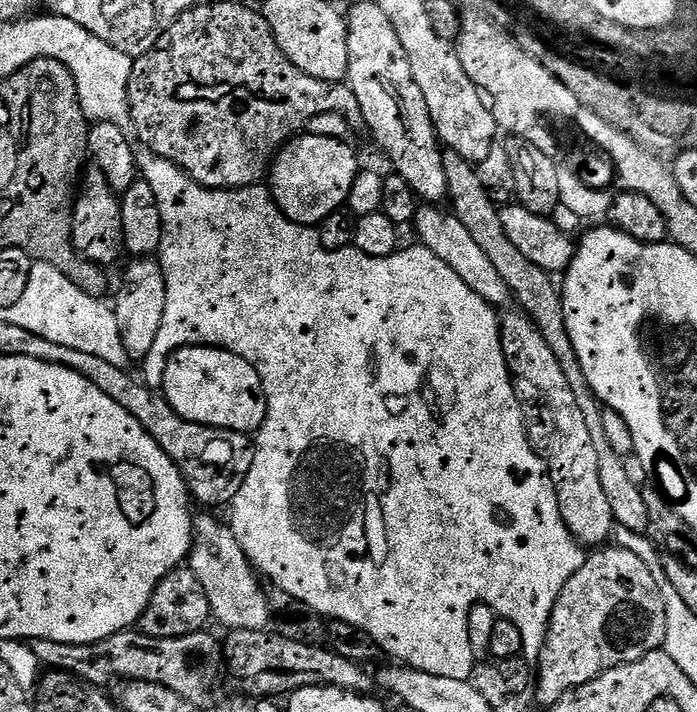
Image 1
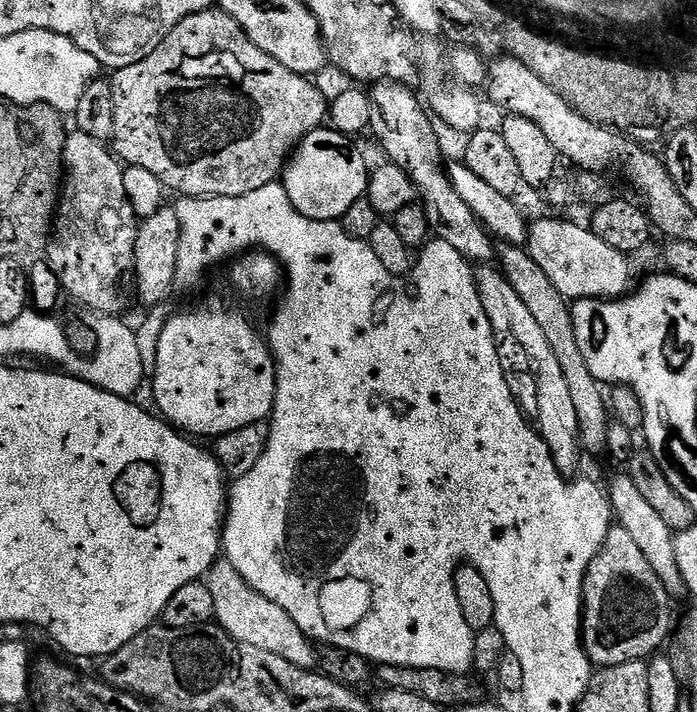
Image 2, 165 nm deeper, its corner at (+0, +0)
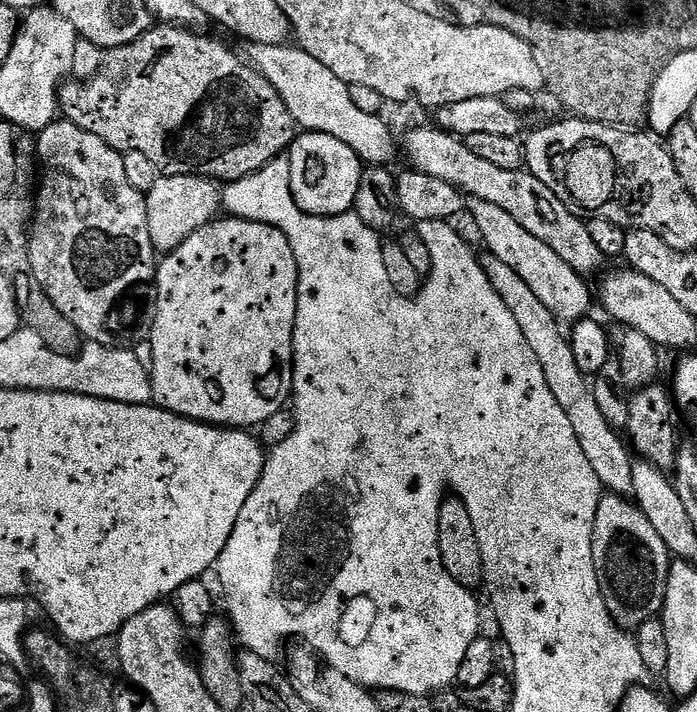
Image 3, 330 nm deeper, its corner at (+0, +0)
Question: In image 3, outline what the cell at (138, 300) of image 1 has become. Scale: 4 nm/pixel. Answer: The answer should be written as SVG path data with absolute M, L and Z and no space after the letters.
M161 175L160 180L154 182L154 186L146 194L146 220L150 222L150 242L160 254L178 250L178 246L182 246L182 242L186 242L186 238L190 238L190 234L194 234L202 226L217 219L221 208L222 188L217 181L207 180L201 176Z

